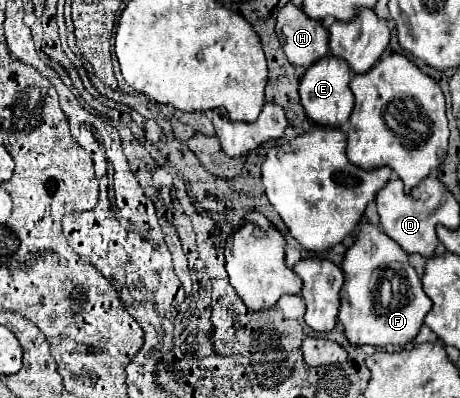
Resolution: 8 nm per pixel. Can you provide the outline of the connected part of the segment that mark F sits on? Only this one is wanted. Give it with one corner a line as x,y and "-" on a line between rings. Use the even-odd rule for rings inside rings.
368,220
358,222
358,236
354,244
346,250
342,260
344,272
344,286
340,292
340,314
338,320
344,324
344,334
352,344
372,344
384,348
386,344
408,344
420,330
424,316
428,314
432,302
422,290
420,276
408,264
408,254
390,240
378,226
370,224
-
384,268
392,270
392,296
384,302
372,290
372,276
374,272
382,272
-
368,280
368,282
366,282

